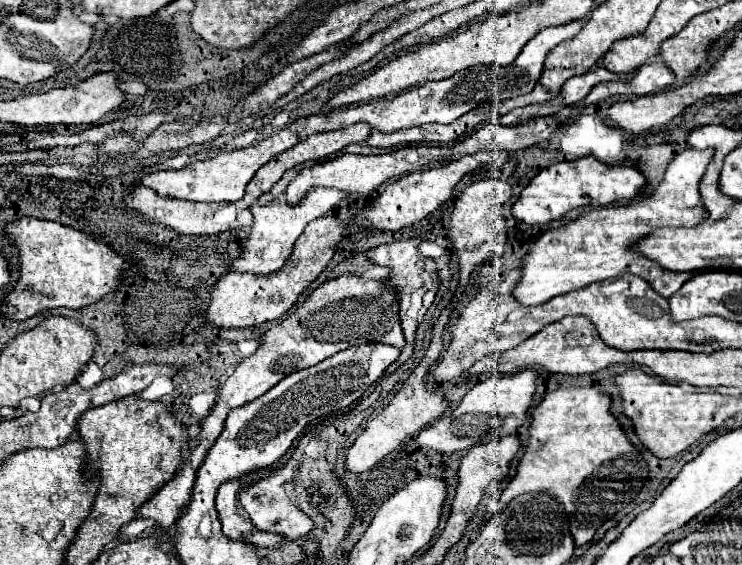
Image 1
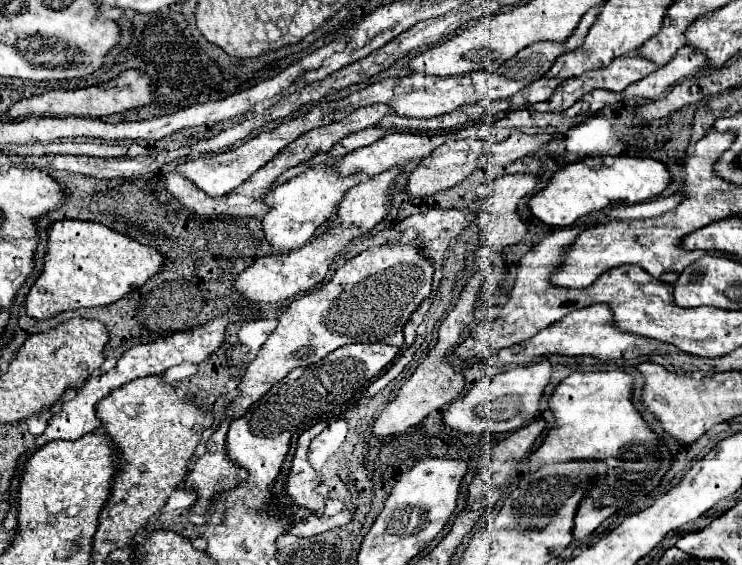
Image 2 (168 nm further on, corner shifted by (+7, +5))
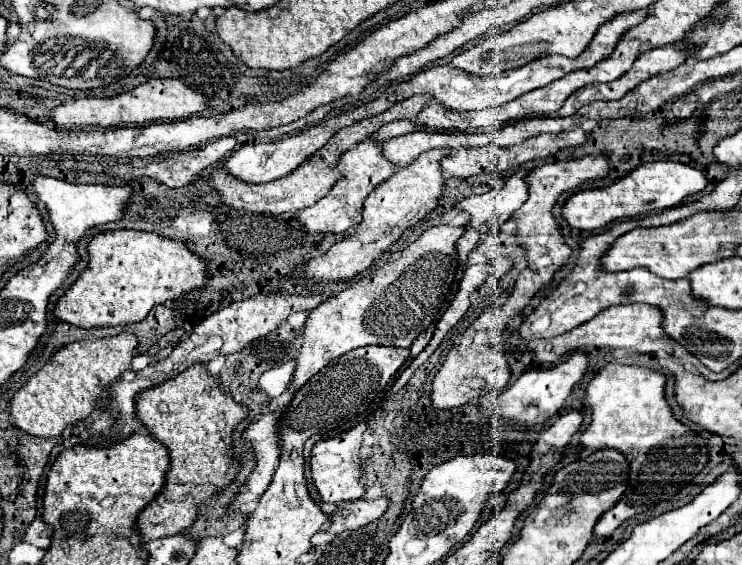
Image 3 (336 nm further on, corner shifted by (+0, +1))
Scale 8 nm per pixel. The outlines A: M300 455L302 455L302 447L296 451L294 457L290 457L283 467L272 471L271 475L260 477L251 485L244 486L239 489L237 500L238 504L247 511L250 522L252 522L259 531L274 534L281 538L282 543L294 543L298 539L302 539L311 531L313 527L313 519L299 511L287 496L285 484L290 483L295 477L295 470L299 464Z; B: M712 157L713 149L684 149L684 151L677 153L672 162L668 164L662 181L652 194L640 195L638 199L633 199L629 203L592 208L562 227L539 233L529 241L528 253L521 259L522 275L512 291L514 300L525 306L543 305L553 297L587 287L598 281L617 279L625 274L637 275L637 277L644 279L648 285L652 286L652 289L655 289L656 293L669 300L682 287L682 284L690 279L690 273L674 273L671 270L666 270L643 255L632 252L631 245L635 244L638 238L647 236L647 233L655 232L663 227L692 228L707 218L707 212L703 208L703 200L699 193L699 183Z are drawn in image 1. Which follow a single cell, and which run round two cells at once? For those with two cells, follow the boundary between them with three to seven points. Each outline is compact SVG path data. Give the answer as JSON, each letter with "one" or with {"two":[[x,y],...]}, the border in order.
{"A":"one","B":"one"}

